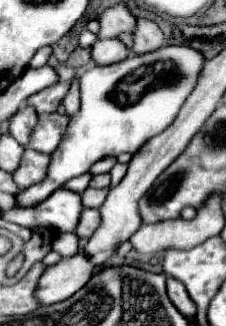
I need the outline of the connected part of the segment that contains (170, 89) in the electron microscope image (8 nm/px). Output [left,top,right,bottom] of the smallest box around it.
[16,45,204,207]

